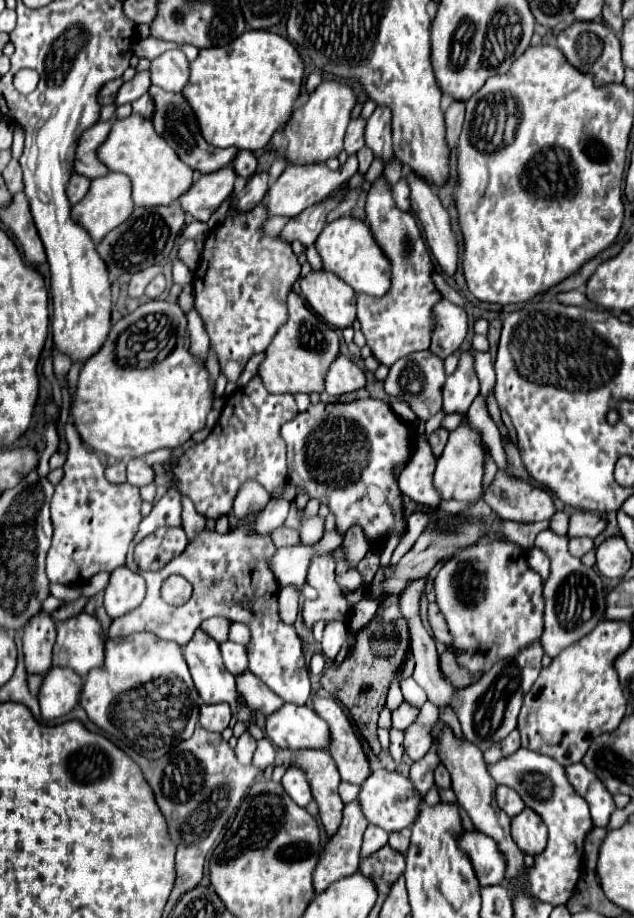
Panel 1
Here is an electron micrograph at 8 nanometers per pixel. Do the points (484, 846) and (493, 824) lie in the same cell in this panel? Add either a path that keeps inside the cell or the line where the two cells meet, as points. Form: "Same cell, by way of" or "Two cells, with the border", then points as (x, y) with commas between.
Two cells, with the border (478, 831), (484, 833), (485, 835), (491, 836), (499, 844), (499, 849), (503, 852), (503, 855), (506, 857), (507, 860), (507, 879)

